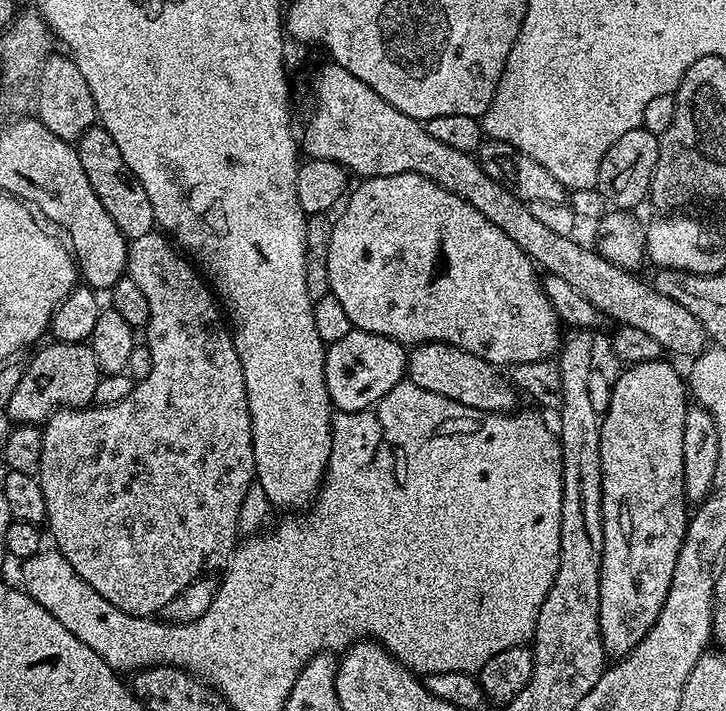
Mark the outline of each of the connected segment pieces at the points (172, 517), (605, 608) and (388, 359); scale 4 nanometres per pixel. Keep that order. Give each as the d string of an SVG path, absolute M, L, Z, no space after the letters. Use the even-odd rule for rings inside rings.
M160 230L142 234L142 238L134 238L130 241L126 272L134 282L138 282L138 287L142 289L142 294L150 305L150 322L144 329L146 335L144 343L150 350L151 356L150 374L146 374L146 378L135 381L130 394L126 394L122 402L86 408L60 408L53 412L42 425L44 437L38 479L42 486L42 498L46 498L48 515L46 532L47 535L48 532L52 535L52 540L56 543L53 544L55 551L60 552L62 558L66 558L70 566L74 566L74 574L78 574L78 578L82 578L86 586L98 590L98 594L102 594L102 598L106 598L110 606L118 606L118 610L131 616L151 617L159 613L156 611L162 604L169 605L193 583L207 577L209 575L207 572L214 571L216 563L237 547L236 536L238 537L240 527L242 498L246 498L246 490L250 490L250 486L255 481L256 463L252 445L252 419L242 362L233 344L229 325L225 321L224 324L220 321L221 309L209 285L202 279L201 273L181 255L177 245Z
M661 358L625 367L625 372L620 377L615 377L612 385L612 401L608 409L602 413L600 421L600 453L602 454L602 506L600 509L602 510L604 537L602 538L598 618L600 619L600 637L604 643L605 653L612 658L629 656L638 646L638 642L642 642L642 638L646 638L650 626L654 626L654 622L666 602L666 594L670 594L674 566L678 562L680 547L684 545L684 535L690 519L690 504L684 494L684 475L682 474L682 430L686 427L686 410L690 407L690 400L686 395L685 377L681 373L679 376L675 366L667 364L666 361L667 359Z
M353 330L346 338L327 345L324 354L326 386L332 399L333 409L341 412L366 412L375 409L376 404L394 386L405 379L408 371L408 352L405 345L382 334Z

